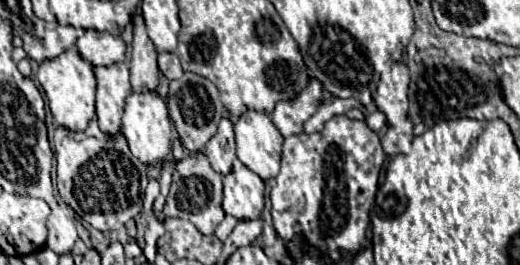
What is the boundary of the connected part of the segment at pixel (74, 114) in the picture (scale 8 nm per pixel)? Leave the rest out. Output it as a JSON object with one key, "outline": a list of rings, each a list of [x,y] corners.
{"outline":[[[75,47],[63,51],[55,59],[45,59],[39,65],[37,79],[47,93],[49,107],[57,125],[67,129],[85,129],[89,125],[91,117],[95,117],[95,75],[93,65],[83,59]]]}

